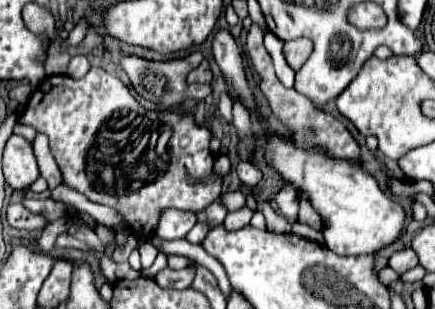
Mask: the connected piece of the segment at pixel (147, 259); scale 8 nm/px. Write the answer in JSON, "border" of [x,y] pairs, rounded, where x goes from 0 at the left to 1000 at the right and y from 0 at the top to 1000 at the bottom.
{"border":[[[338,783],[338,790],[329,790],[329,796],[320,803],[320,816],[324,816],[324,854],[329,854],[329,867],[343,867],[343,861],[352,854],[356,828],[361,828],[361,803]]]}

